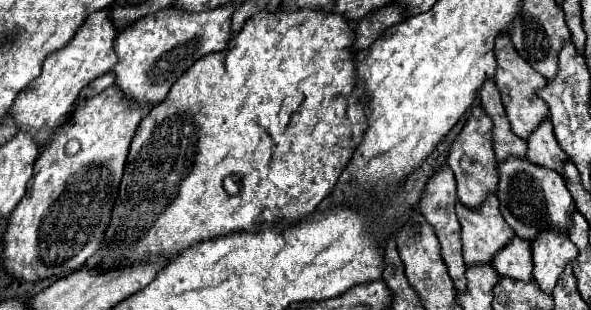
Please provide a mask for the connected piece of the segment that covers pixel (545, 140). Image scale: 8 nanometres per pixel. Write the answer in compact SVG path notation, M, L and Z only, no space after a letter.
M548 119L530 135L526 159L538 167L546 167L546 169L552 169L556 173L564 173L564 161L568 157L560 149Z

